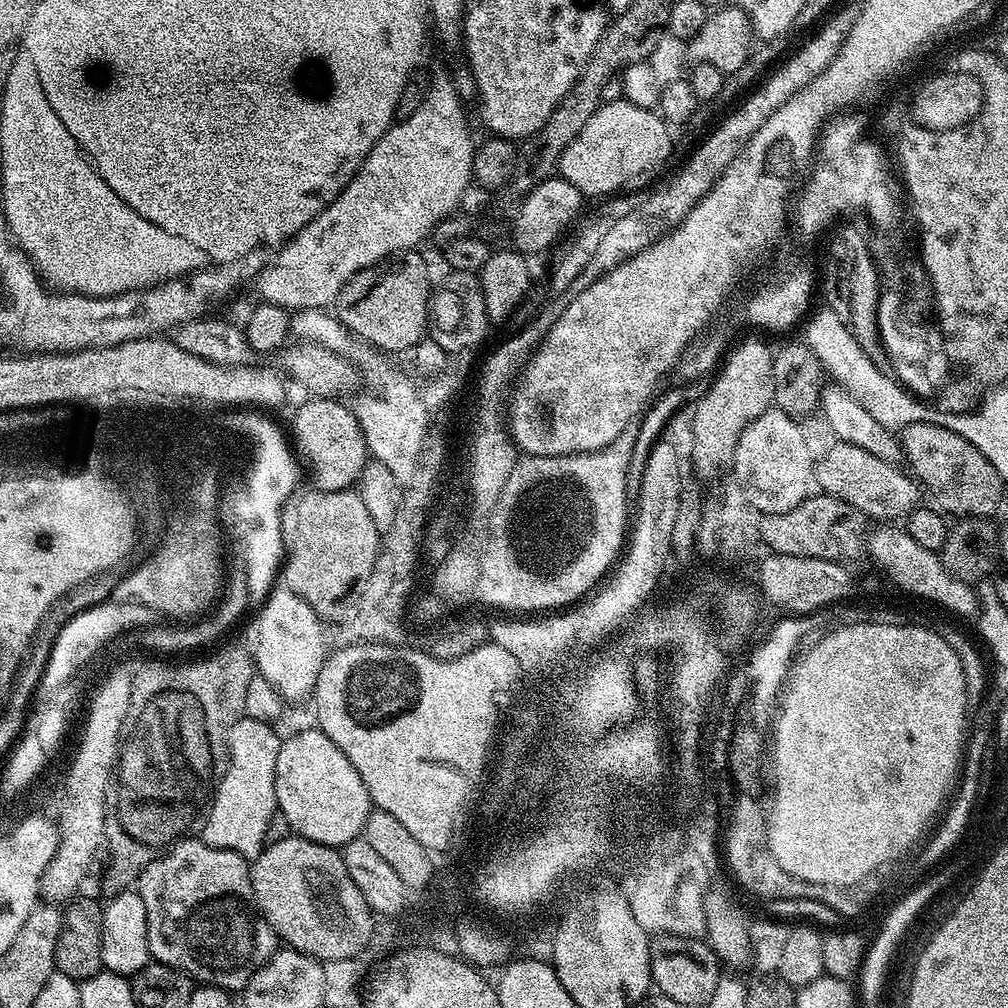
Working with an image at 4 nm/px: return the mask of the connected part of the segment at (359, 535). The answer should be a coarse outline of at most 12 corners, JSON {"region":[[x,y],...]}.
{"region":[[309,490],[282,584],[325,621],[353,607],[382,533],[359,491]]}

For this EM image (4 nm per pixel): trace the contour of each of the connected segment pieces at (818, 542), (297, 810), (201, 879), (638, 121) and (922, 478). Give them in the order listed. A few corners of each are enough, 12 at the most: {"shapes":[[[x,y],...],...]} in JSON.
{"shapes":[[[809,494],[778,513],[769,553],[843,561],[862,552],[863,519]],[[317,731],[278,750],[276,802],[293,833],[339,849],[370,801]],[[234,850],[145,863],[152,960],[245,989],[278,950]],[[601,103],[560,152],[588,198],[651,185],[672,152],[653,109]],[[929,418],[899,429],[903,463],[952,518],[988,518],[1005,477]]]}

